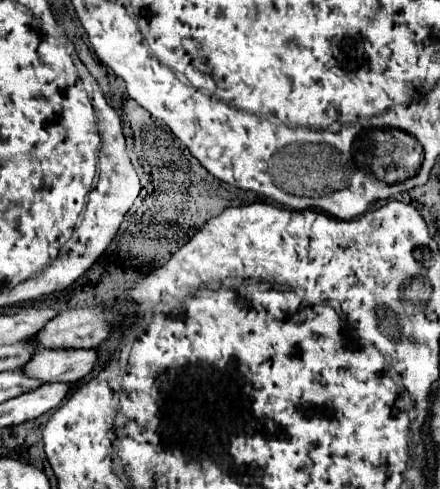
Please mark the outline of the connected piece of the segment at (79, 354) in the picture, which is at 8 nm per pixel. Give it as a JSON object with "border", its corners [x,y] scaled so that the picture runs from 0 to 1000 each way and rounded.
{"border":[[[100,714],[86,718],[50,755],[59,767],[95,775],[105,783],[155,779],[173,783],[205,767],[223,746],[227,714]]]}

